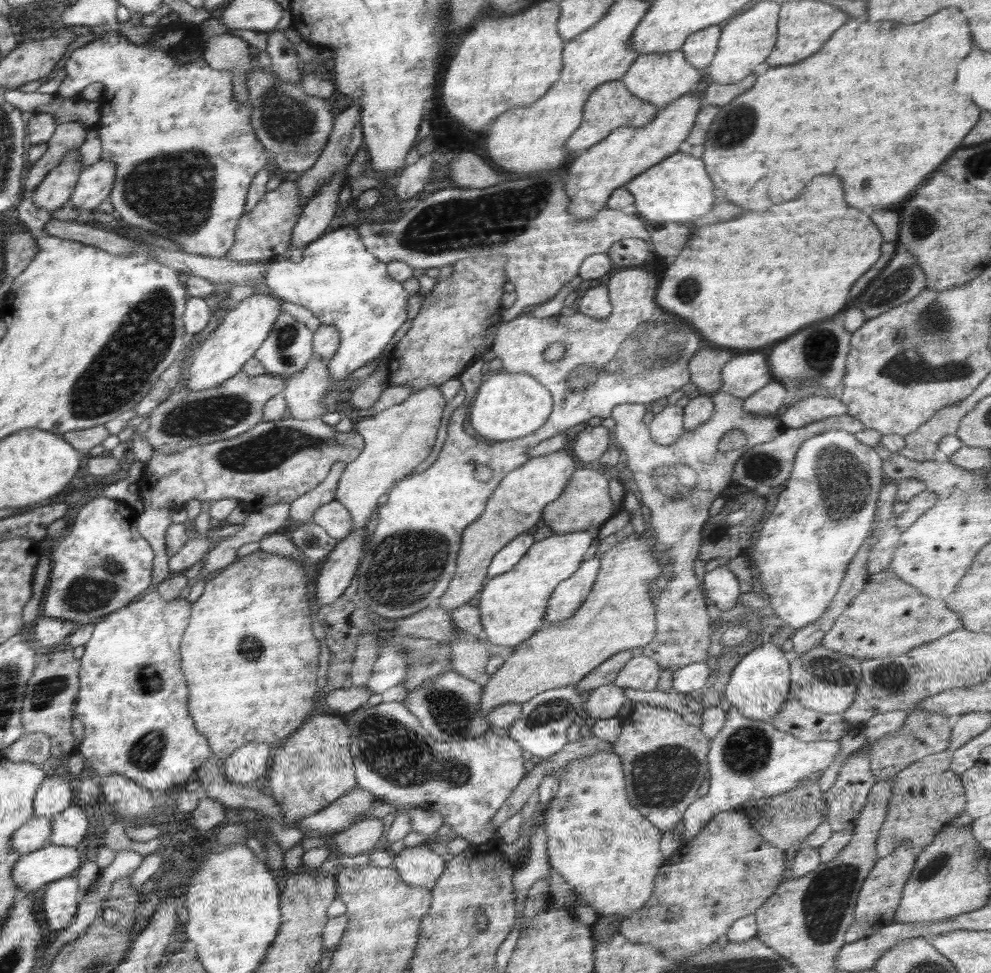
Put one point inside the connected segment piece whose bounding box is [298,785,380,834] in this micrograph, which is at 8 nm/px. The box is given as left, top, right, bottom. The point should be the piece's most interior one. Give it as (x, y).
(351, 807)

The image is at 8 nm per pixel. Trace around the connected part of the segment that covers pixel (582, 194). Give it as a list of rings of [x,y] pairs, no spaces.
[[[697,87],[668,106],[658,108],[657,115],[650,124],[642,128],[621,126],[598,144],[583,151],[578,158],[570,158],[567,162],[570,166],[565,173],[565,193],[569,195],[567,210],[578,216],[578,219],[590,219],[593,214],[598,214],[617,188],[679,151],[680,144],[686,141],[703,105],[702,91]]]

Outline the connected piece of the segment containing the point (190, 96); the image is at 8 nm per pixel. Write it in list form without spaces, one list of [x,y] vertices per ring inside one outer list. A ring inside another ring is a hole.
[[[178,21],[172,27],[186,25],[188,26],[186,39],[181,41],[177,46],[169,50],[159,50],[159,48],[151,48],[146,44],[134,45],[119,32],[106,32],[100,39],[96,39],[79,49],[76,49],[65,63],[66,78],[60,84],[56,95],[60,98],[77,98],[81,96],[82,91],[92,83],[102,83],[105,91],[100,102],[100,119],[98,123],[99,137],[104,147],[102,159],[114,161],[115,183],[113,184],[107,199],[114,206],[114,212],[118,218],[124,223],[146,232],[152,232],[156,236],[162,236],[166,240],[172,240],[180,246],[181,250],[188,253],[200,254],[204,256],[213,256],[214,258],[224,258],[233,245],[236,244],[236,230],[240,227],[242,214],[244,214],[244,202],[246,202],[246,192],[249,192],[249,186],[253,182],[253,178],[262,170],[262,166],[266,164],[266,149],[263,143],[258,139],[258,134],[253,124],[250,124],[250,102],[247,100],[242,106],[232,100],[232,72],[229,70],[216,70],[212,68],[203,57],[194,59],[188,65],[176,65],[176,55],[188,50],[192,44],[200,45],[200,29],[199,25],[192,22]]]

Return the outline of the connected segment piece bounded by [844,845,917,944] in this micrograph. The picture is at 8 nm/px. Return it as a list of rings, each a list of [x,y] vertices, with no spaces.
[[[910,845],[897,846],[897,849],[893,850],[892,853],[877,859],[859,890],[854,920],[844,936],[845,944],[869,938],[876,931],[894,923],[894,916],[896,916],[896,910],[900,906],[904,885],[913,871],[916,859],[916,850],[912,849]]]

